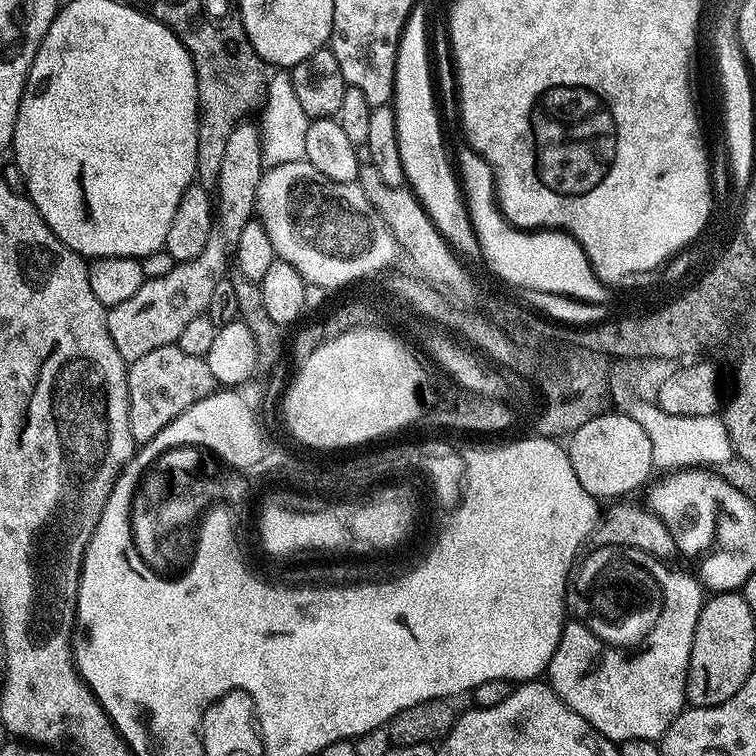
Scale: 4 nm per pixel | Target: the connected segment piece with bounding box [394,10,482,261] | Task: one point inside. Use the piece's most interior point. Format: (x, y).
(426, 170)

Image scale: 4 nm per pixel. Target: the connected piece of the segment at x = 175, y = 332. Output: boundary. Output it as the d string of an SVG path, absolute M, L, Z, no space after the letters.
M252 122L239 124L234 130L234 134L230 134L230 138L226 142L226 151L222 154L222 168L218 170L218 178L214 185L212 232L208 235L208 241L202 252L196 258L177 262L174 270L170 270L170 274L162 274L162 278L145 280L144 285L134 295L126 298L126 302L118 302L118 306L107 309L110 338L114 338L114 346L118 346L118 354L122 354L125 362L142 358L142 354L150 354L150 350L158 350L158 346L177 343L182 329L193 318L207 313L210 297L214 295L218 282L222 282L229 275L230 257L235 253L238 234L242 234L242 226L246 226L253 215L256 186L261 175L260 129Z

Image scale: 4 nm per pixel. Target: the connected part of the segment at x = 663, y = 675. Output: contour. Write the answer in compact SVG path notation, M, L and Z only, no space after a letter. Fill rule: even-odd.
M664 566L661 572L658 572L658 583L660 591L664 594L664 608L660 611L660 617L655 626L646 634L646 638L641 644L635 645L634 650L621 650L613 645L604 644L594 634L590 634L590 630L581 622L565 623L564 633L560 635L558 646L554 650L554 654L550 658L546 669L547 683L558 694L558 698L562 698L564 705L574 714L582 714L582 718L586 718L586 722L590 722L590 726L594 726L594 730L598 730L607 740L619 742L621 740L629 740L630 738L646 738L647 740L659 741L664 735L665 730L672 725L674 721L680 717L681 712L686 707L686 678L688 677L688 667L690 666L690 650L694 646L694 630L698 626L698 614L702 610L706 599L705 589L702 587L699 579L695 575L692 576L688 572L671 572L671 567Z

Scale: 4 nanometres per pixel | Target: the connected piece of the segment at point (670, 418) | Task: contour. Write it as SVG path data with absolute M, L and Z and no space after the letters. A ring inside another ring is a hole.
M629 399L627 415L634 417L646 430L646 438L652 443L652 467L664 470L683 470L691 466L720 466L733 459L732 438L728 425L719 415L675 416L666 414L659 406L643 399Z

